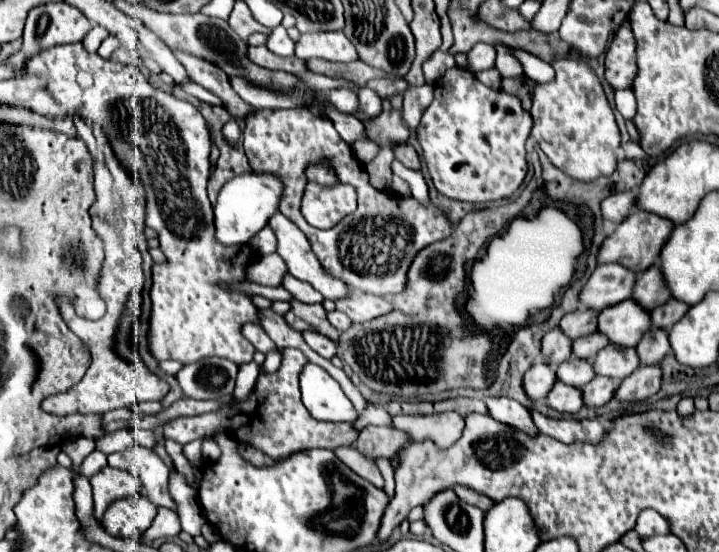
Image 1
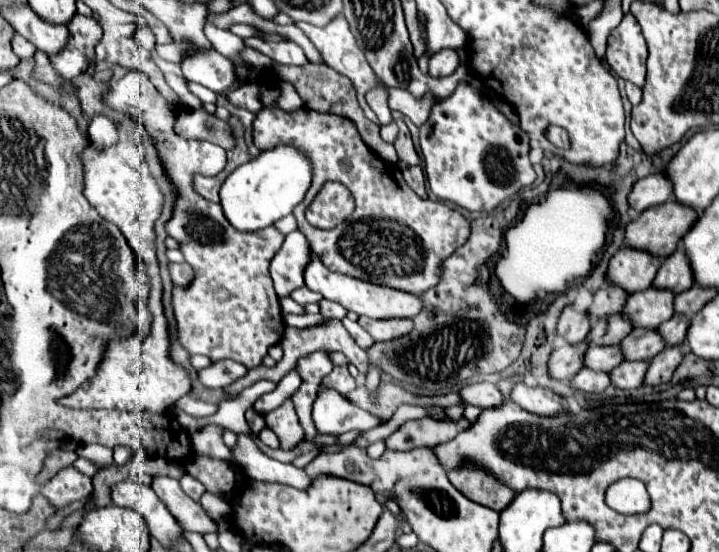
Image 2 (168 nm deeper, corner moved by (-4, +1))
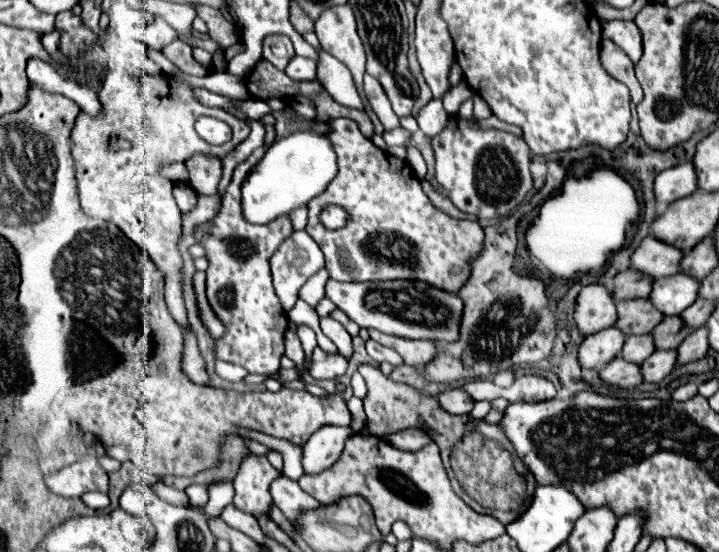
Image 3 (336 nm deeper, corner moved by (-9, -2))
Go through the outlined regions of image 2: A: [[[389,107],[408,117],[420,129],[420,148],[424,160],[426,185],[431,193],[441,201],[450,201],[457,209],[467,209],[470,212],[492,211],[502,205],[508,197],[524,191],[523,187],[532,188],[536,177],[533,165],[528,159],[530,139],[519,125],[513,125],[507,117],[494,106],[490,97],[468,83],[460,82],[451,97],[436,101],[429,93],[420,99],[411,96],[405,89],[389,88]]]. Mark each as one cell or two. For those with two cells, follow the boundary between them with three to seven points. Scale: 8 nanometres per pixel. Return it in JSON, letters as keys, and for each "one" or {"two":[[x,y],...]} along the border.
{"A":{"two":[[436,101],[430,110],[429,116],[419,127]]}}

